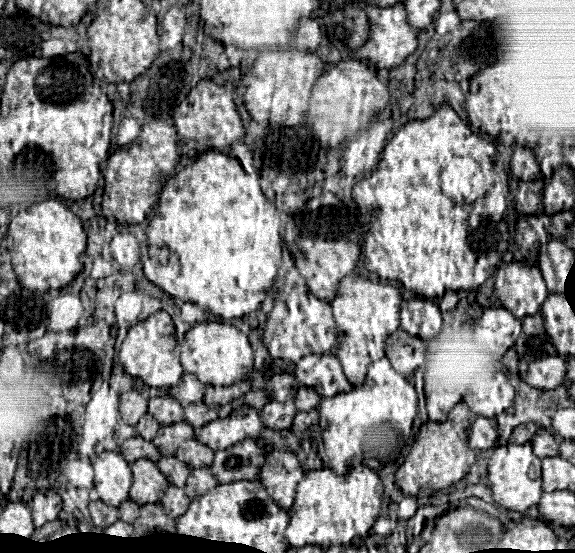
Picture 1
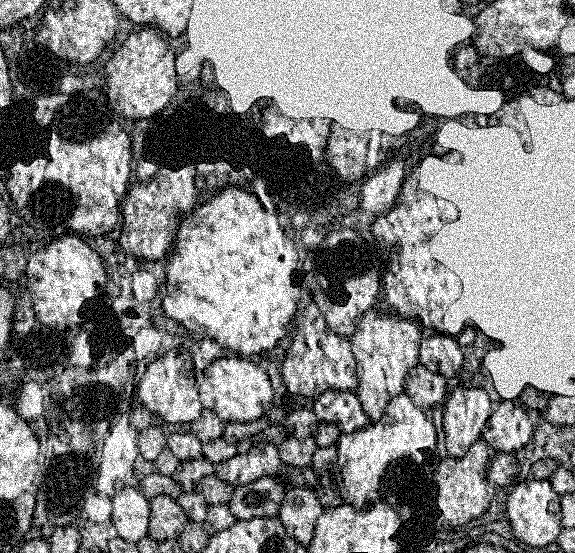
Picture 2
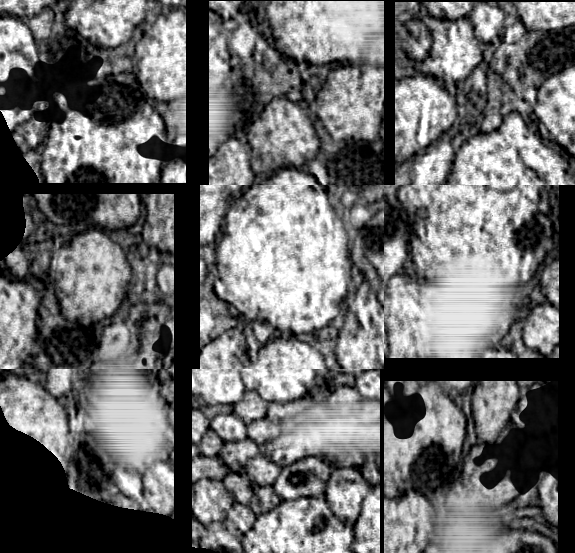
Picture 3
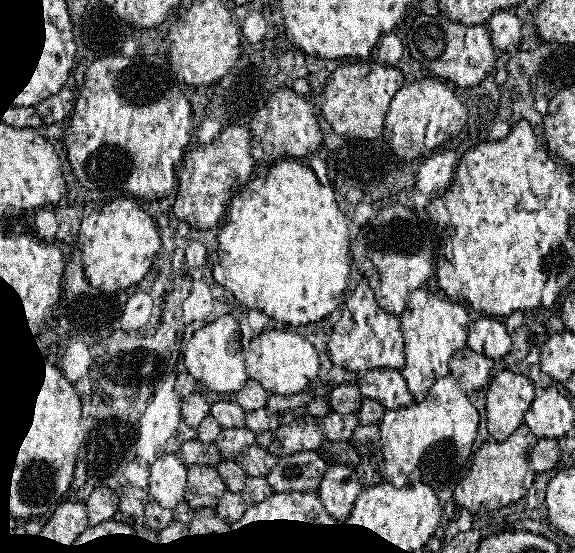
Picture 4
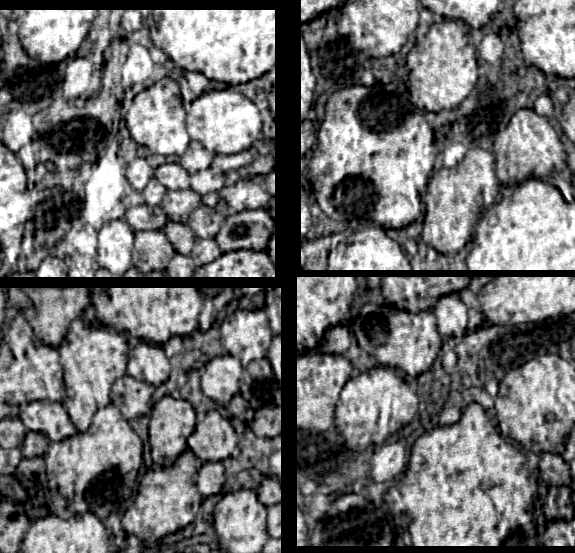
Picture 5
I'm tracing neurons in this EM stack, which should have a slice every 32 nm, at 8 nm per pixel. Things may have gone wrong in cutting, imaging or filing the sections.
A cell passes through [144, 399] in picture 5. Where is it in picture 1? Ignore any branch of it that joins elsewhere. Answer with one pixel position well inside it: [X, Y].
[407, 355]

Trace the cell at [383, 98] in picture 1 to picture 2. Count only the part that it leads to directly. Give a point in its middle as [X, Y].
[364, 135]

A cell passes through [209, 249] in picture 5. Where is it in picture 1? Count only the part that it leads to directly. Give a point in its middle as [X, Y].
[202, 480]

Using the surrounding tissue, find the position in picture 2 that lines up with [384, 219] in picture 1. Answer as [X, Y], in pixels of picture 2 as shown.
[403, 255]

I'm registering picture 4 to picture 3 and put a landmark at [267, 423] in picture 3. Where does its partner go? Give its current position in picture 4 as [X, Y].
[266, 414]

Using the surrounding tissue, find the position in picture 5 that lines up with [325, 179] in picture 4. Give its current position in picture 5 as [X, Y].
[571, 197]

